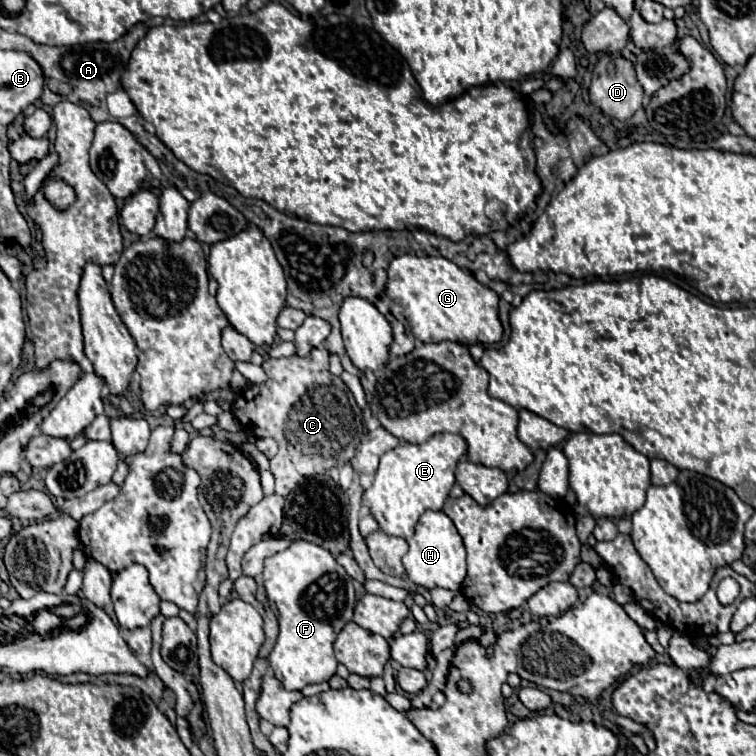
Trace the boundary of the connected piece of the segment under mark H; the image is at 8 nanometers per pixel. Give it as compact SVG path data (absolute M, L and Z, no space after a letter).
M425 511L415 527L415 535L407 543L409 543L409 551L403 557L403 565L409 579L415 585L421 585L427 589L441 587L451 591L457 591L461 587L467 575L465 547L453 521L443 511Z

